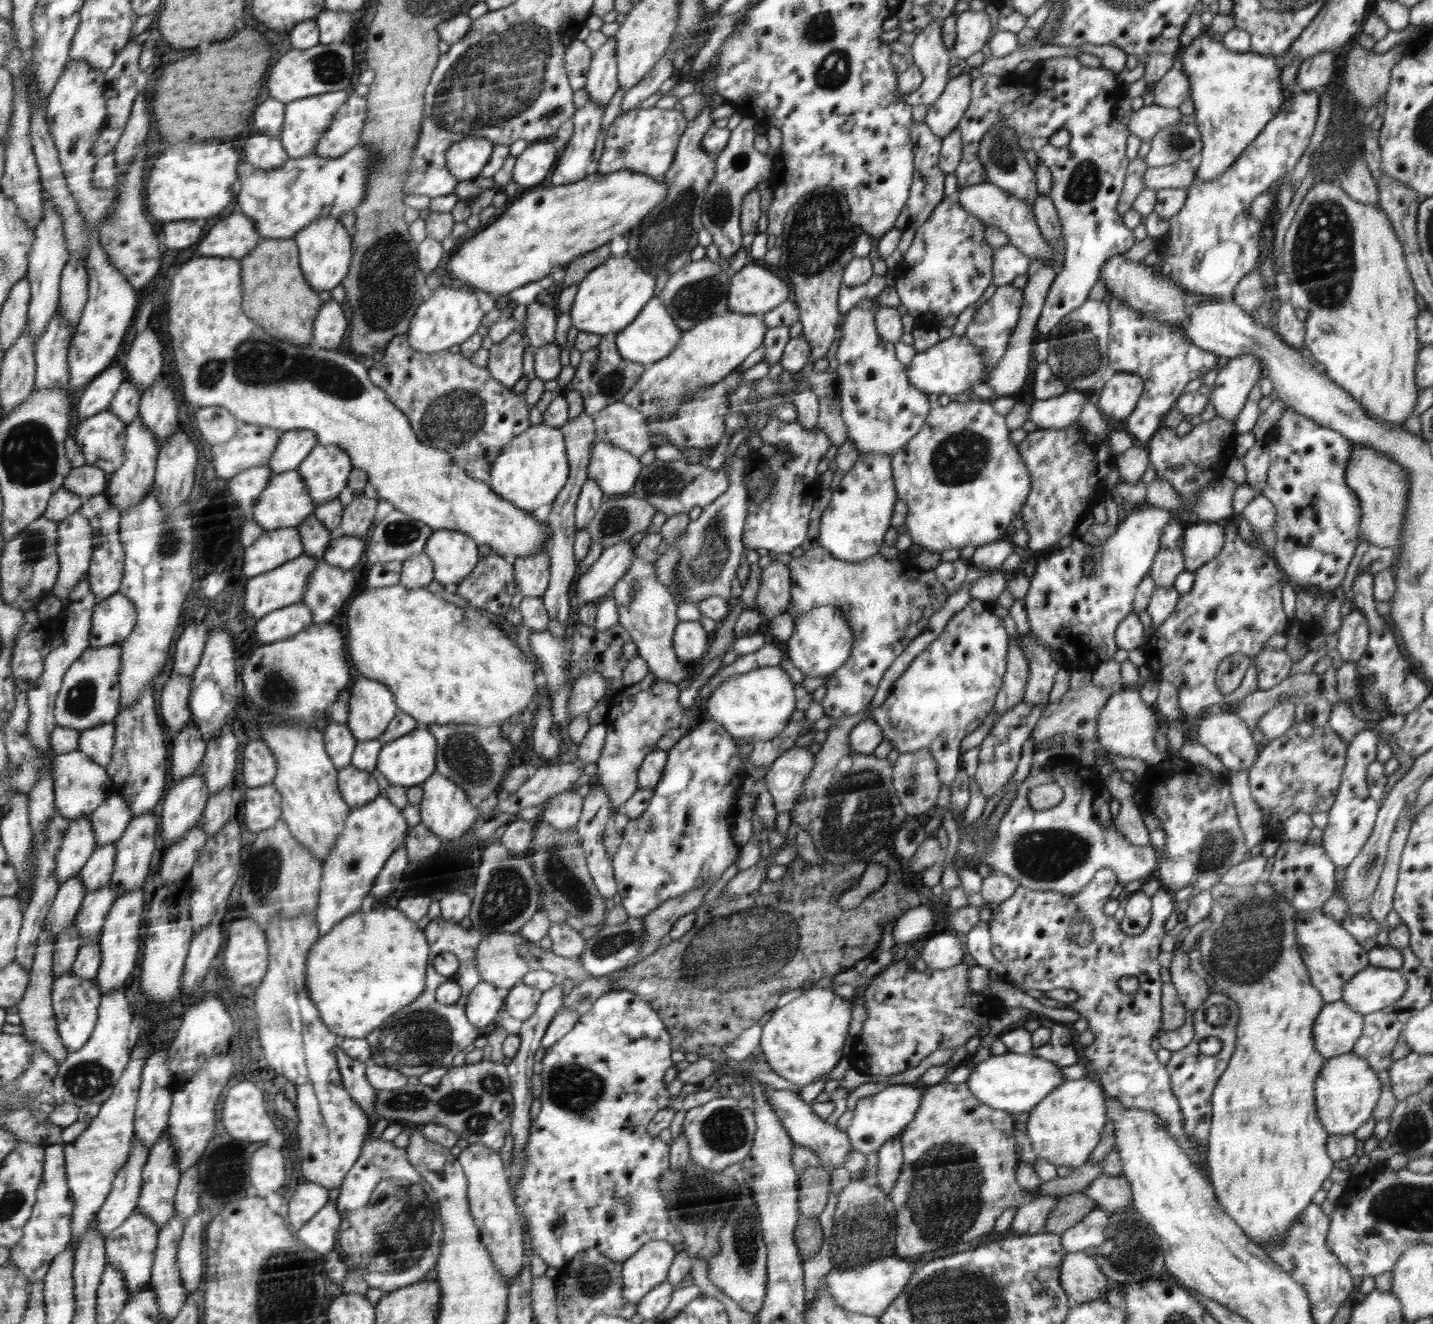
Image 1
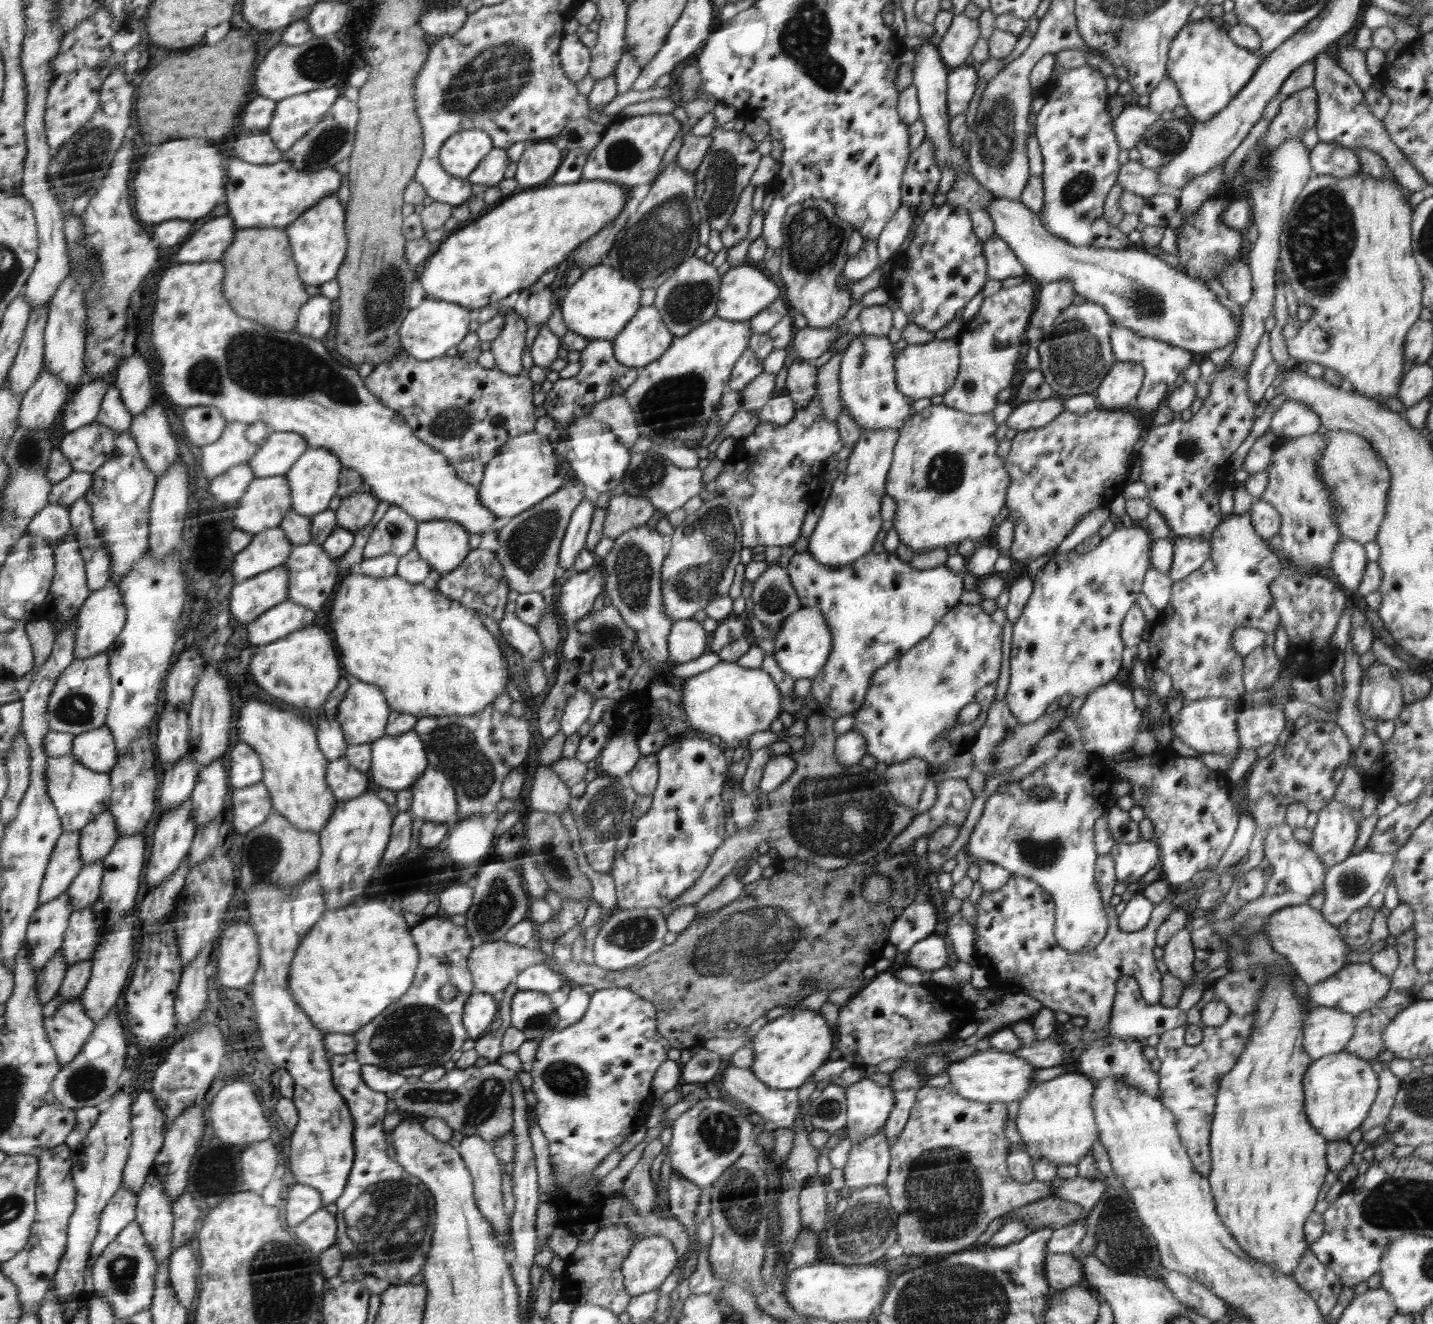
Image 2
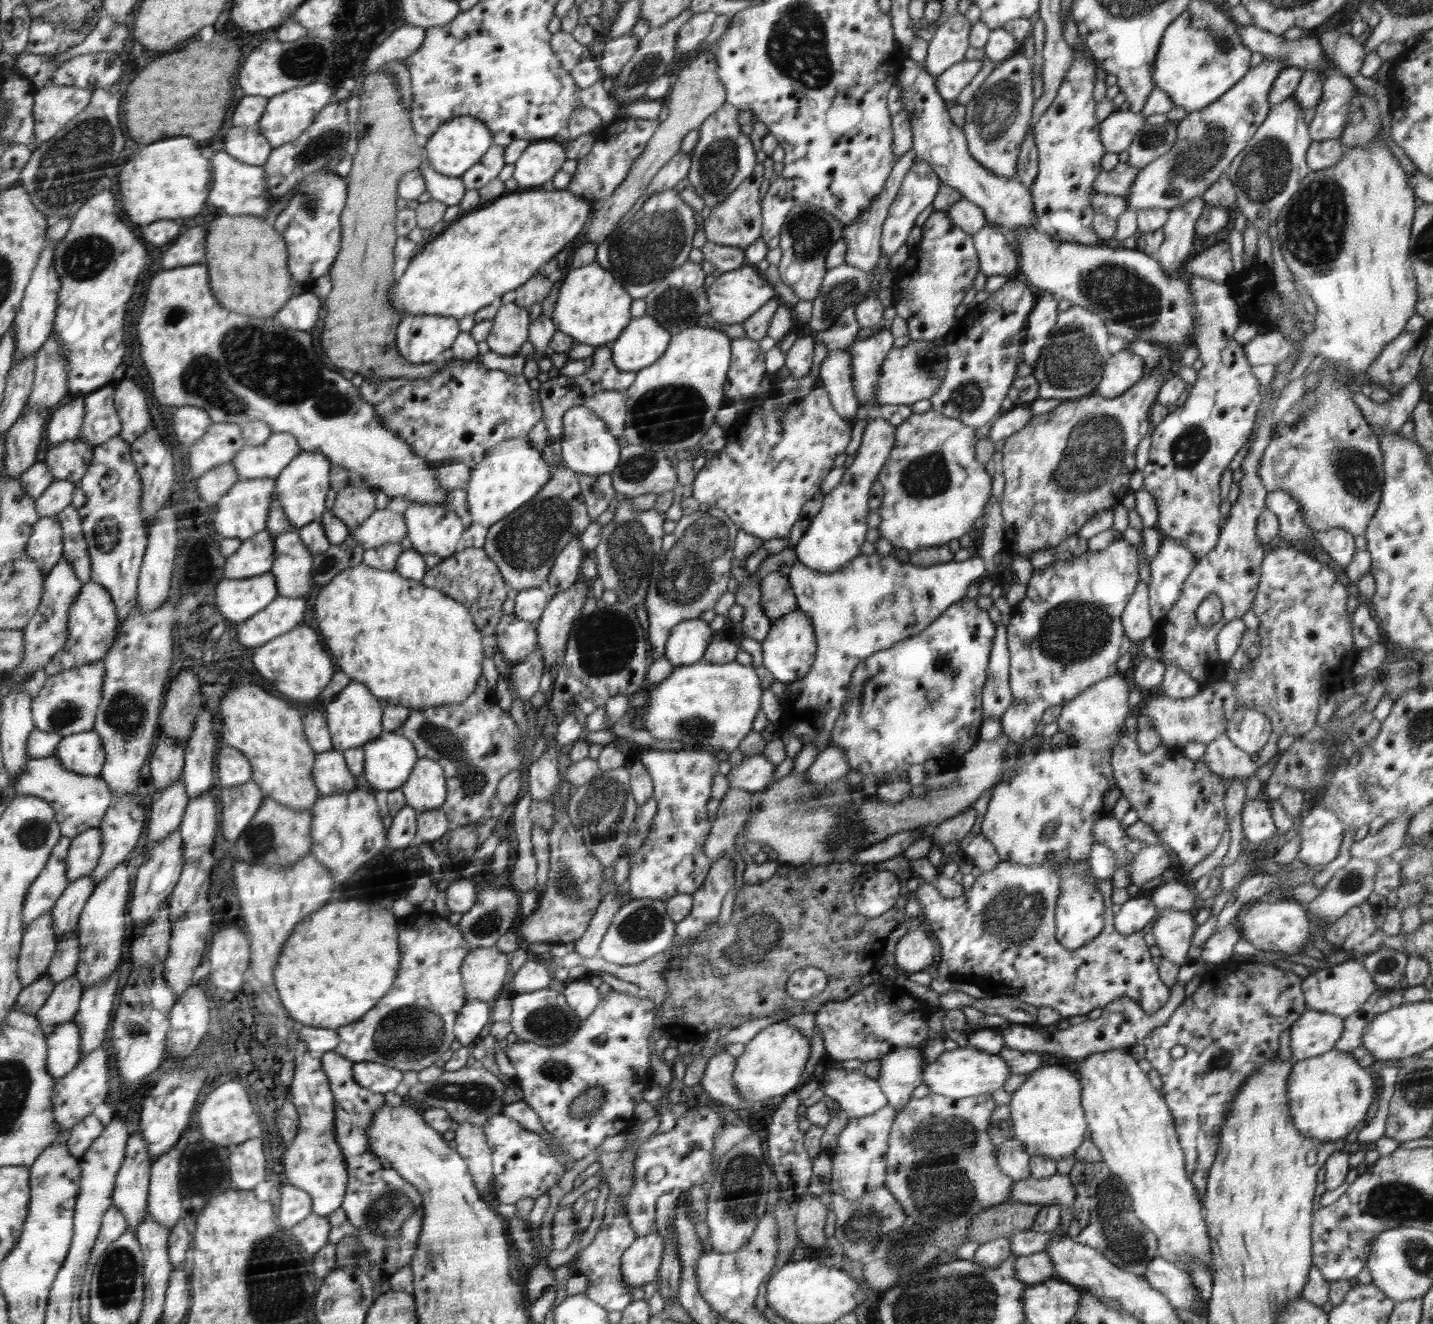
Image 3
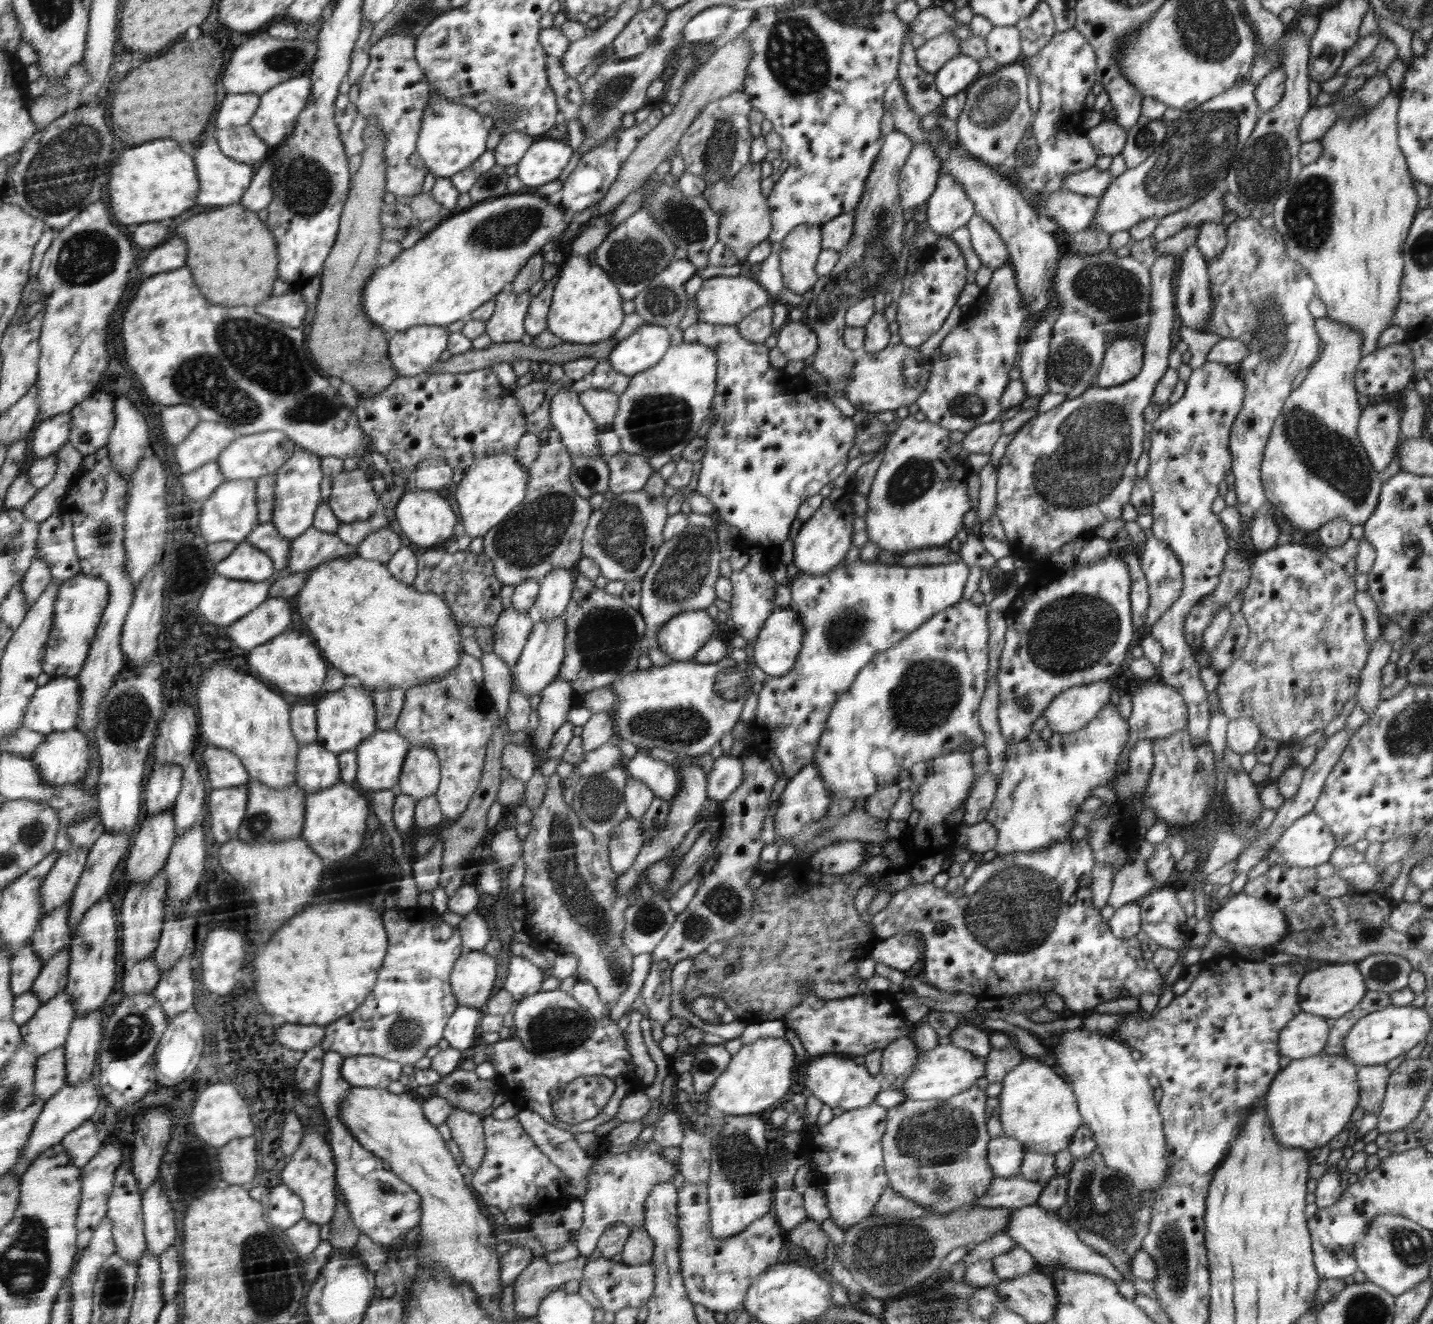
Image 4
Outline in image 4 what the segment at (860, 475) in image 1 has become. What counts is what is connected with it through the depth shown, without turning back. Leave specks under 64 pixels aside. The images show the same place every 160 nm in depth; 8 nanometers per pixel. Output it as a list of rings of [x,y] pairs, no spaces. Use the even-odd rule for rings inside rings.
[[[836,487],[830,495],[823,498],[820,508],[802,524],[798,534],[793,538],[793,562],[800,571],[812,575],[825,575],[840,564],[846,552],[852,546],[852,504],[842,502],[842,489]]]

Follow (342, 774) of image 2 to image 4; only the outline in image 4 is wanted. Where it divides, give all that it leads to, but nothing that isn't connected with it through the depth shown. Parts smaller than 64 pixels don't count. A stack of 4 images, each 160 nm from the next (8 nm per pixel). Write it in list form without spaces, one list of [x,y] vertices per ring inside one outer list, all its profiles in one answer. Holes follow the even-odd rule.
[[[316,743],[303,744],[298,754],[296,784],[307,794],[341,781],[339,758]]]

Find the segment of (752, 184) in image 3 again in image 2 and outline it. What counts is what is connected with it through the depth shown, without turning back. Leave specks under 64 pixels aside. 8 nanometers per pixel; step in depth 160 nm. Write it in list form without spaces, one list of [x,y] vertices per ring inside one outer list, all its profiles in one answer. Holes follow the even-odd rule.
[[[750,184],[741,194],[735,212],[730,218],[728,228],[720,233],[723,248],[732,248],[741,240],[746,238],[748,234],[750,219],[754,214],[752,209],[752,196],[754,194],[755,186]]]

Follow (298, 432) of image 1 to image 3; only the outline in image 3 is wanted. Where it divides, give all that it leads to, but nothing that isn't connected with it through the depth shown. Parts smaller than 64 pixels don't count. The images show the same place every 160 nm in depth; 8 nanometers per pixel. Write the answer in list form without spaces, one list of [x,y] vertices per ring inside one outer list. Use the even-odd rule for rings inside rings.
[[[289,432],[272,433],[262,444],[244,448],[236,454],[232,465],[238,479],[276,479],[302,452],[296,437]]]

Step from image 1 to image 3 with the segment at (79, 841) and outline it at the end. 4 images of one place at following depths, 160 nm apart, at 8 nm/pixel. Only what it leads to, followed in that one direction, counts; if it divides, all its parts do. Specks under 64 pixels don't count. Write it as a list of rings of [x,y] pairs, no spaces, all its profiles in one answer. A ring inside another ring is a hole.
[[[65,836],[57,843],[44,872],[29,890],[24,902],[24,928],[49,912],[57,898],[65,893],[68,886],[66,859],[68,859],[70,844],[71,840]]]

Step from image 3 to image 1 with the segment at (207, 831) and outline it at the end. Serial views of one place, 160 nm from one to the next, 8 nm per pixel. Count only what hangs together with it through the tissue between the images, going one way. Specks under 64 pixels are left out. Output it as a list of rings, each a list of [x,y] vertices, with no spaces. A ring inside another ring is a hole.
[[[231,721],[227,722],[222,732],[209,742],[199,769],[204,773],[210,795],[220,792],[231,784],[236,762],[238,762],[238,740],[232,734]]]

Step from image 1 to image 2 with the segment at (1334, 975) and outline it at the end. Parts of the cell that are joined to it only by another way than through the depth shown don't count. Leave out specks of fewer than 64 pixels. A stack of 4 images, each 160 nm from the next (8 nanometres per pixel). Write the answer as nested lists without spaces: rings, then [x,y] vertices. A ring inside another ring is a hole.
[[[1308,903],[1284,907],[1270,913],[1265,922],[1265,933],[1272,951],[1286,957],[1308,987],[1325,981],[1348,965],[1344,961],[1351,953],[1350,946],[1340,939],[1337,927],[1326,922],[1322,913]]]

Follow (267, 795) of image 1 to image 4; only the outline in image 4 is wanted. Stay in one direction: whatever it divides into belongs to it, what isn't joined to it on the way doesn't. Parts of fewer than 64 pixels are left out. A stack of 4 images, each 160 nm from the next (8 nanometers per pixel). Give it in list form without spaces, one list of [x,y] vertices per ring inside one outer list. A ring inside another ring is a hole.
[[[244,785],[216,789],[209,794],[207,803],[210,813],[212,836],[216,843],[224,844],[238,836],[249,808],[249,787]]]

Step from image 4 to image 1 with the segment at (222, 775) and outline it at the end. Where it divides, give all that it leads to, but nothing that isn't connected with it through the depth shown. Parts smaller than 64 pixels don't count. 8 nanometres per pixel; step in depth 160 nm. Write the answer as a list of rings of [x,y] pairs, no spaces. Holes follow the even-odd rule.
[[[263,740],[249,741],[242,752],[242,778],[246,788],[270,785],[276,778],[278,762],[272,747]]]

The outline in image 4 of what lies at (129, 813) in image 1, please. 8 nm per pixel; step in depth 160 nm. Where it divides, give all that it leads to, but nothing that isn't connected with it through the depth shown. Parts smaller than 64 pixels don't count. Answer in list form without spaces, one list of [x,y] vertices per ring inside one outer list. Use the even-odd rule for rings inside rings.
[[[77,849],[60,855],[52,872],[42,882],[41,913],[50,914],[68,901],[88,864],[90,849]]]

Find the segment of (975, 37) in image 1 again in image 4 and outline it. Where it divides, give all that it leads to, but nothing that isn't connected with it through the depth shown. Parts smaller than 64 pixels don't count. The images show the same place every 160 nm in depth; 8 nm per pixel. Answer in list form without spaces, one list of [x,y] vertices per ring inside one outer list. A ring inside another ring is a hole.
[[[951,33],[939,34],[915,49],[917,65],[933,75],[959,54],[959,40]]]

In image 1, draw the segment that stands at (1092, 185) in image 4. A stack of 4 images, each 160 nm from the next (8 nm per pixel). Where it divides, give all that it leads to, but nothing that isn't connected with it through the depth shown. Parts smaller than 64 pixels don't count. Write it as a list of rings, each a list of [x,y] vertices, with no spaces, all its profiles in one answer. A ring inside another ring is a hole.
[[[1196,153],[1189,160],[1175,162],[1163,167],[1148,167],[1143,174],[1146,189],[1158,190],[1164,187],[1188,188],[1195,183],[1201,153]]]

